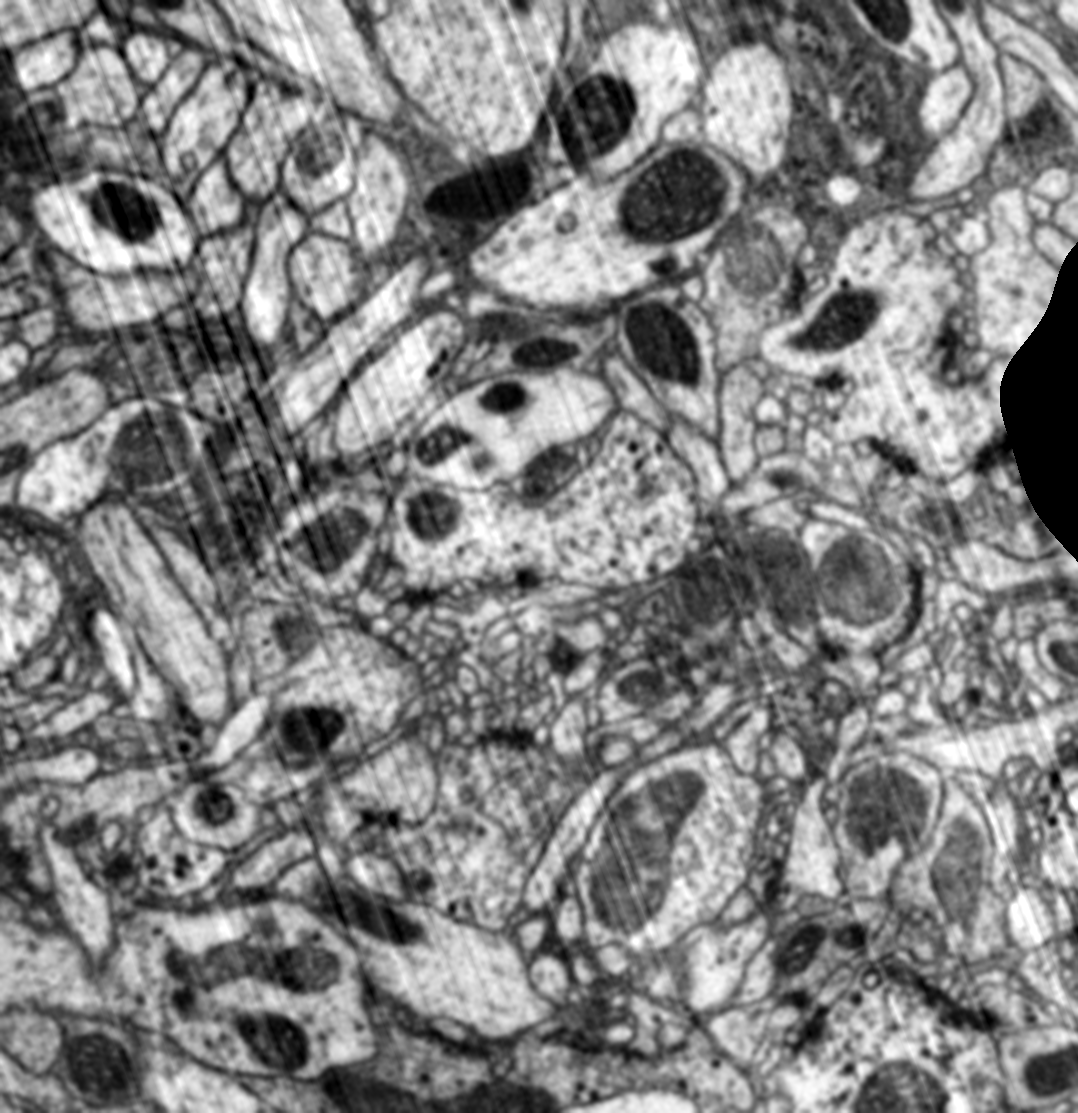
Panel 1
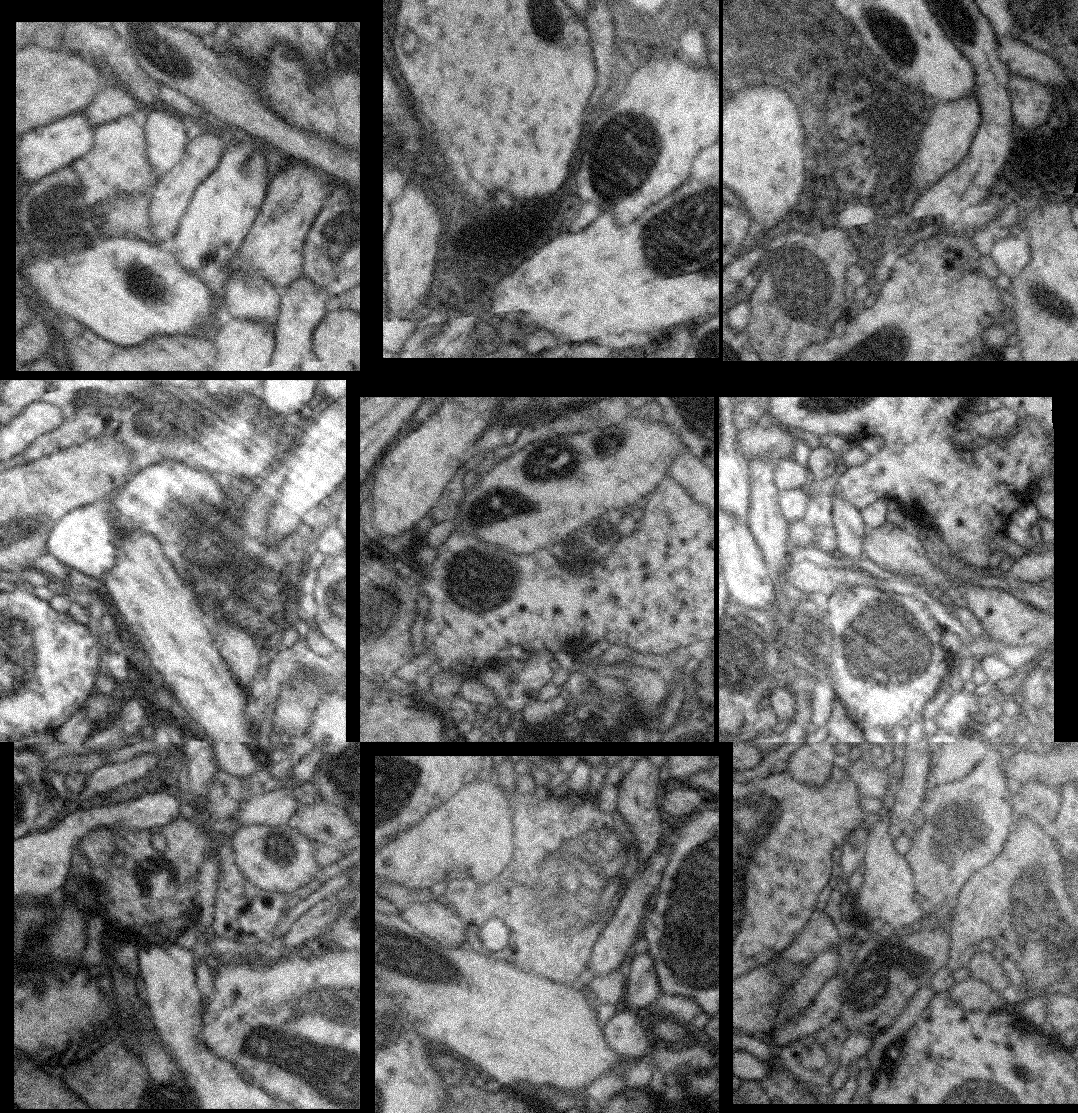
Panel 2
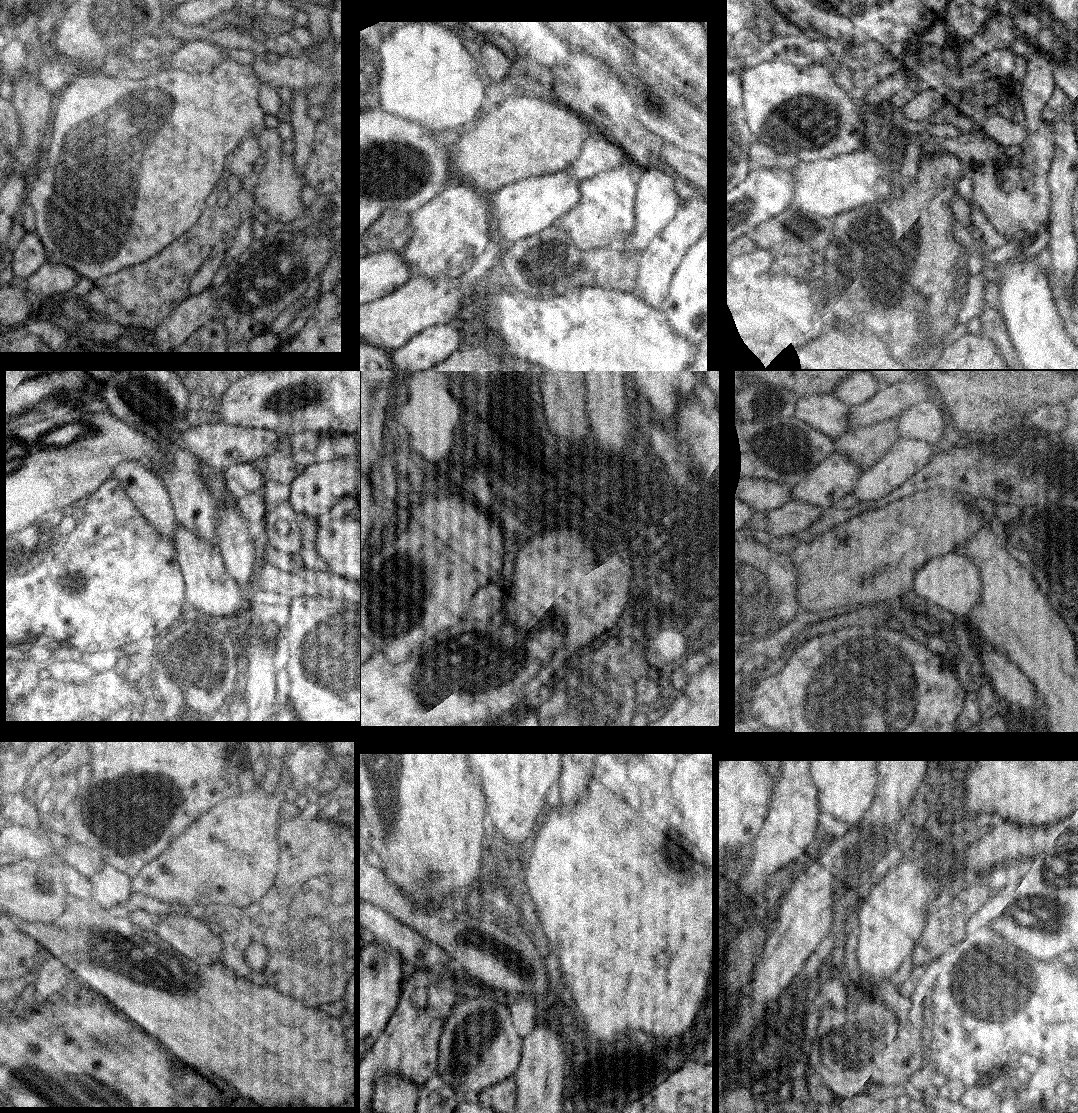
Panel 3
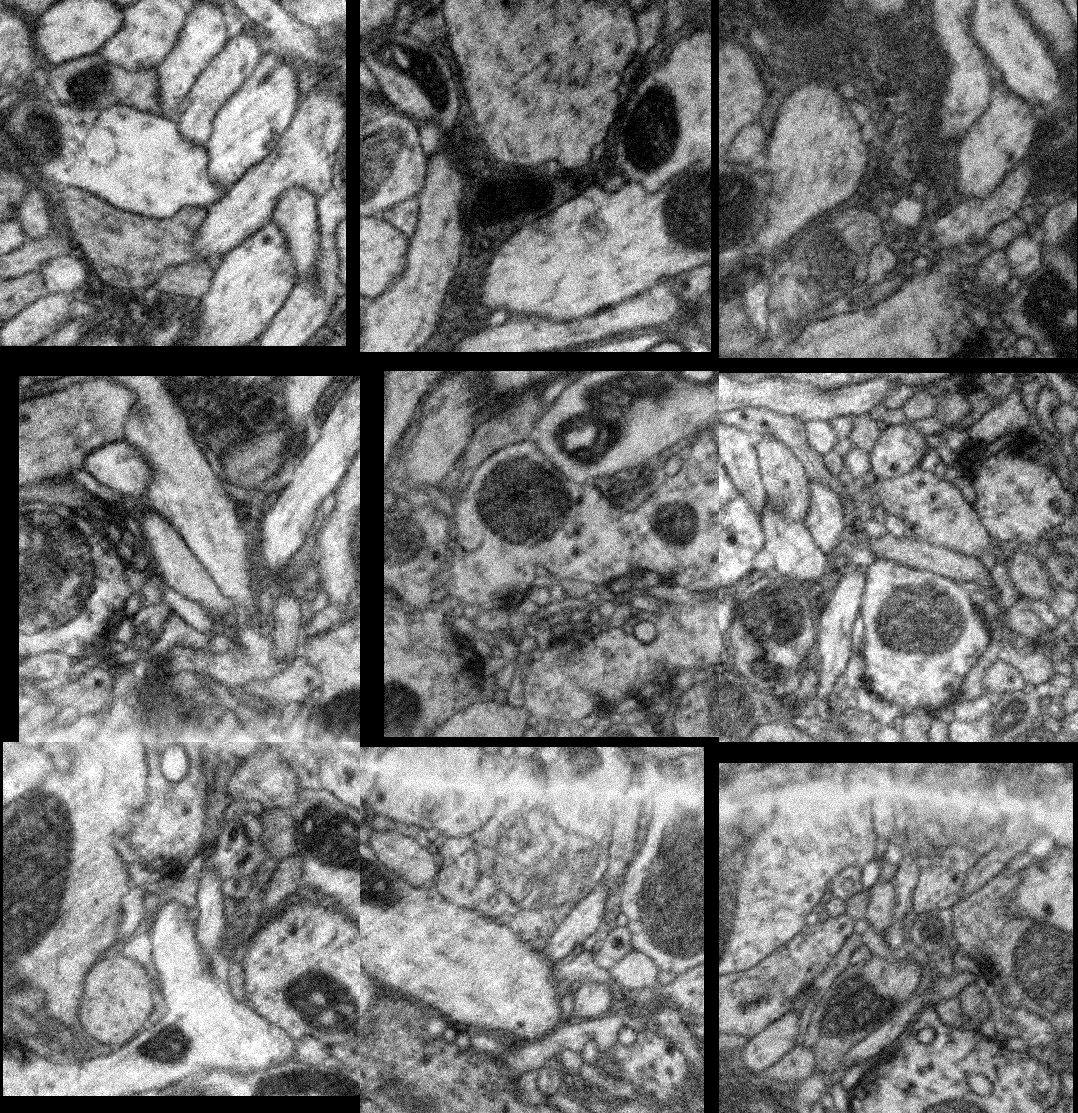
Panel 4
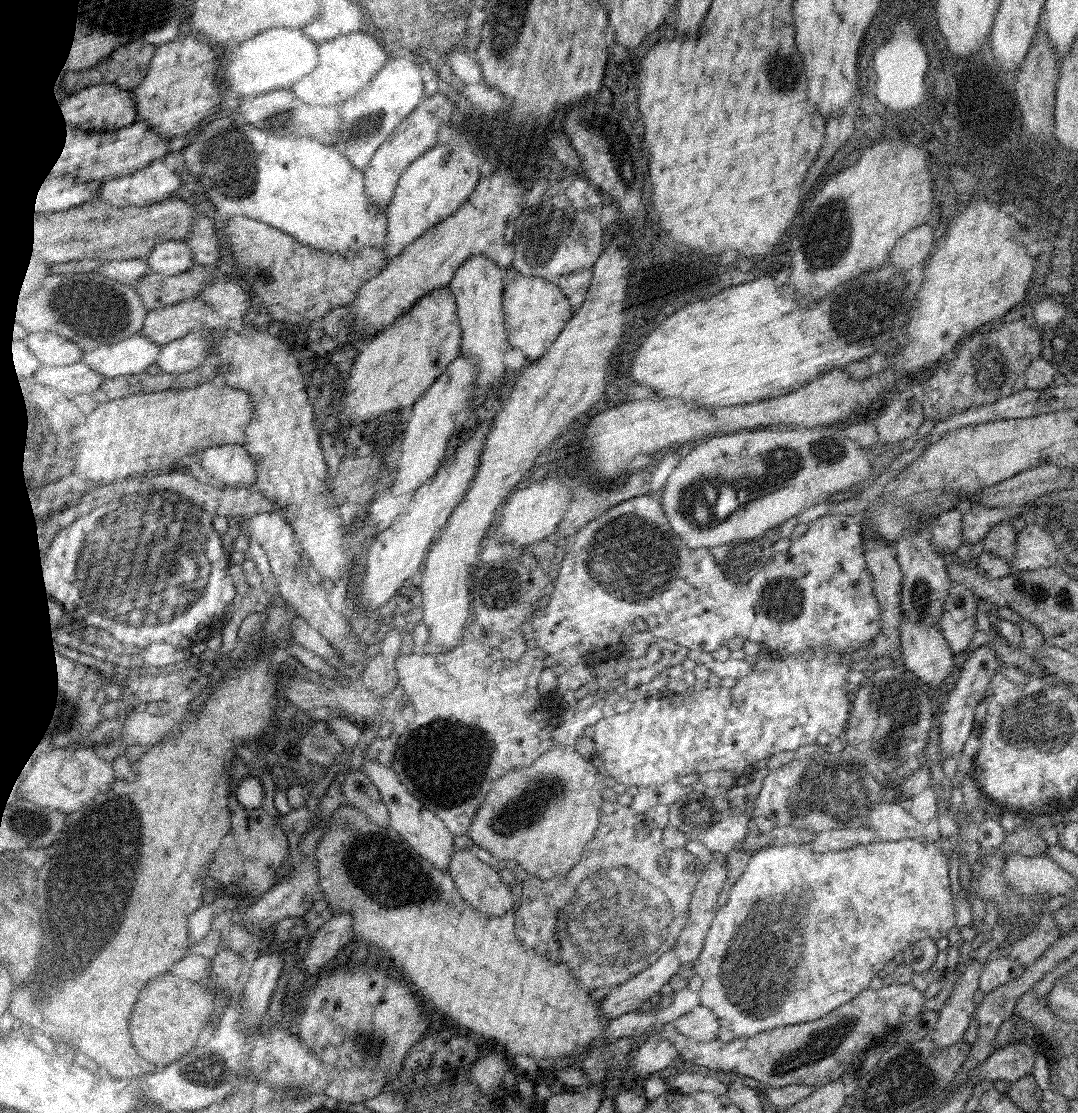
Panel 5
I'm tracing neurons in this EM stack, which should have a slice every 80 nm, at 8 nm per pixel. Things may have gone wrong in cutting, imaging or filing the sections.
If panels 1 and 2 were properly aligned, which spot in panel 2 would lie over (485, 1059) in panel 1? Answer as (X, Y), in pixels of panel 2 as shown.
(564, 1112)

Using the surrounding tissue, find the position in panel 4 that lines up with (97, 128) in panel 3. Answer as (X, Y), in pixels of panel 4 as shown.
(695, 816)

